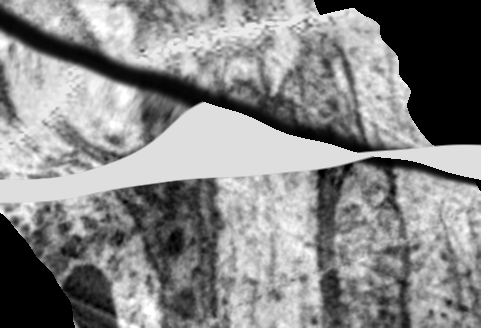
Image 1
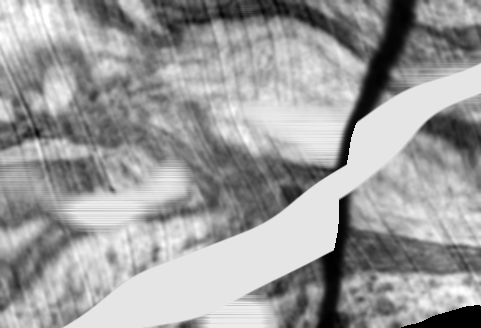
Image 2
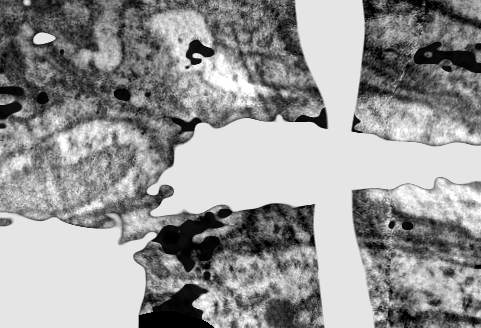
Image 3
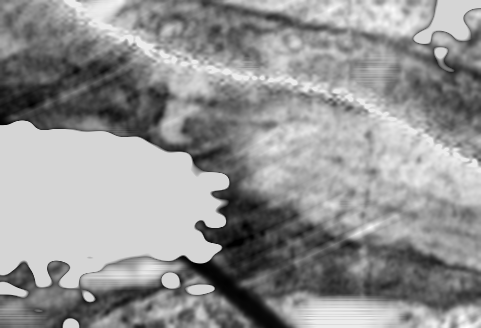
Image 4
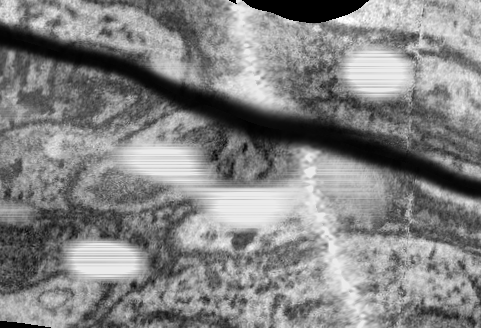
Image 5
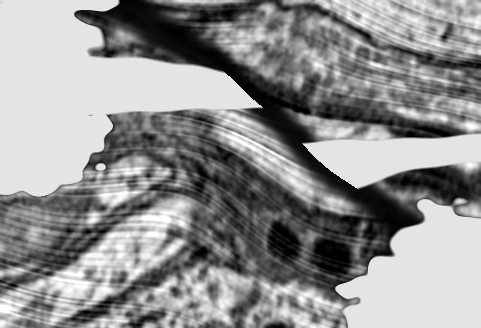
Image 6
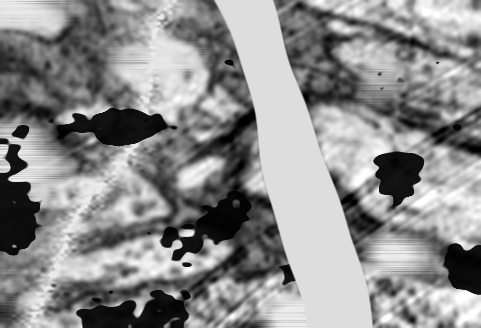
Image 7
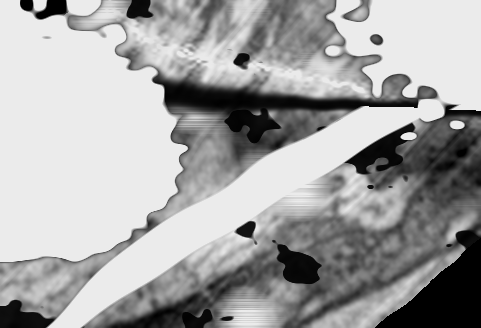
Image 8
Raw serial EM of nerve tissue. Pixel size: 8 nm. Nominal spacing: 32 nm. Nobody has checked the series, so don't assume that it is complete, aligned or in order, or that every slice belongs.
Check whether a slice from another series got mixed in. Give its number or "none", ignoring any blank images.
none

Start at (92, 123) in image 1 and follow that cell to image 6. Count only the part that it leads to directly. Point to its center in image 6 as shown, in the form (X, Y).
(119, 258)

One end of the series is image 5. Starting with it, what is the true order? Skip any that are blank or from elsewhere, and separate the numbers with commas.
5, 3, 7, 8, 4, 1, 2, 6

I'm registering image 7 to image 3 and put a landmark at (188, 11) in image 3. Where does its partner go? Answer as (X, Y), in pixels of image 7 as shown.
(178, 41)

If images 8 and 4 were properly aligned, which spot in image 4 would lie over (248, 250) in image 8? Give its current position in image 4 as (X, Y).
(312, 114)

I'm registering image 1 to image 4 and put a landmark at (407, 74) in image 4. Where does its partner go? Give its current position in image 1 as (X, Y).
(383, 311)

